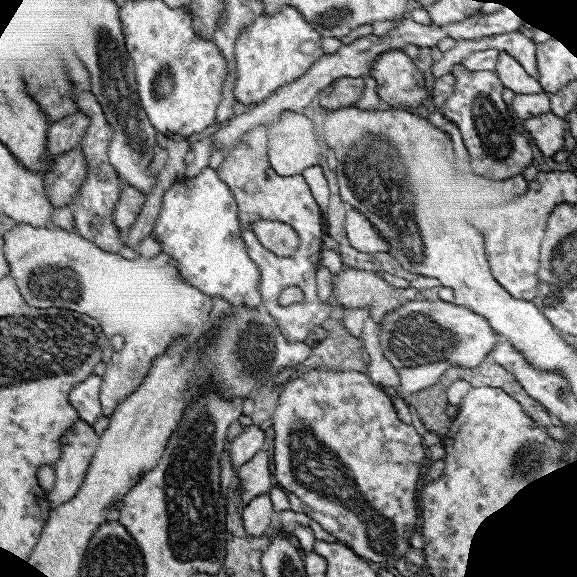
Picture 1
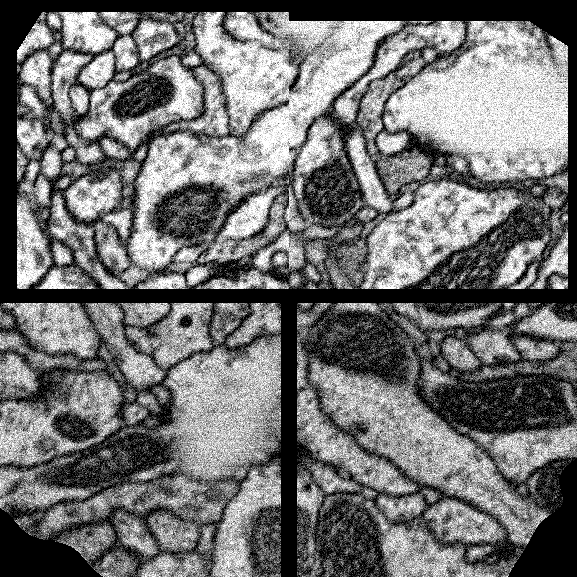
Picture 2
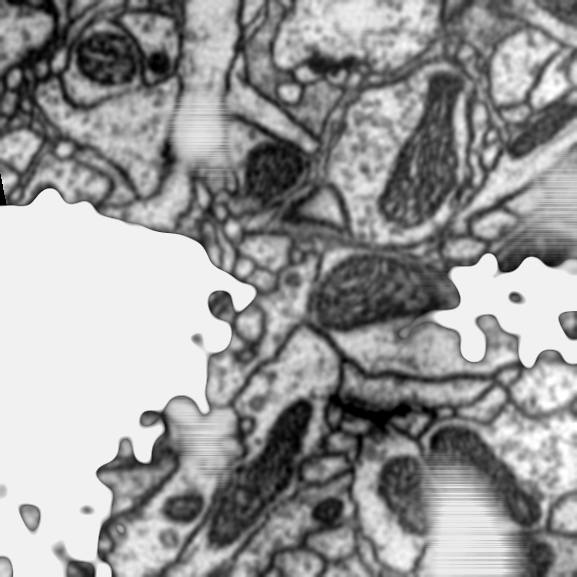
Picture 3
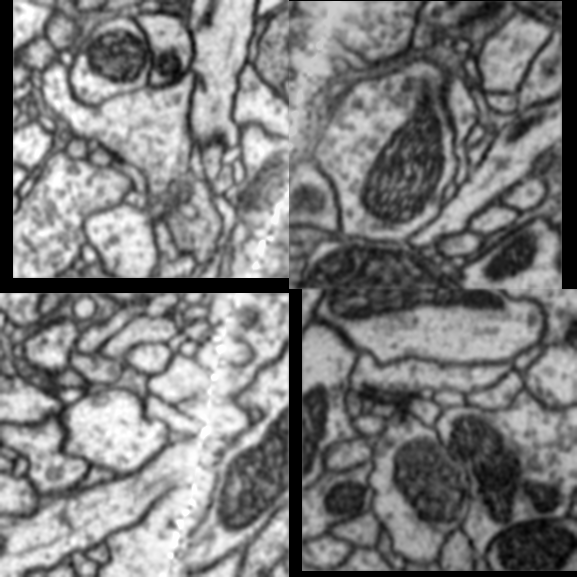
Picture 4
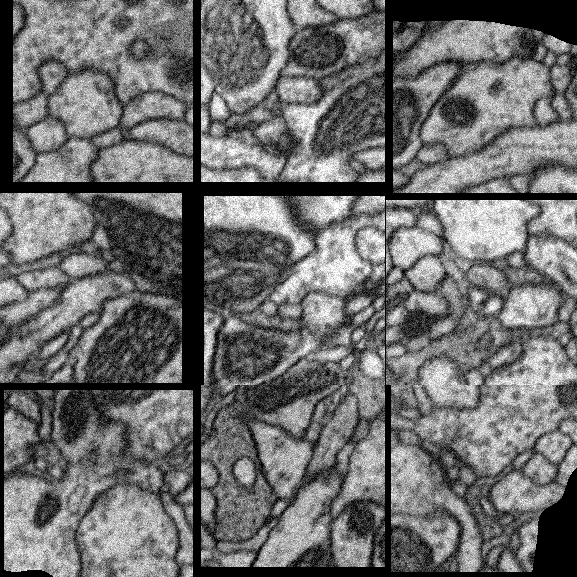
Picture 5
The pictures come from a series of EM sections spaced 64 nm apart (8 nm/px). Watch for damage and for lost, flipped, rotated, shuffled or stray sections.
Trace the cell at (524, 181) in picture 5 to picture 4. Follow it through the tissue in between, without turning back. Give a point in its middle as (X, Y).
(98, 475)

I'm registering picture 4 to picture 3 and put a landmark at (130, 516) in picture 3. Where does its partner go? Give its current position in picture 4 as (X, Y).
(127, 528)

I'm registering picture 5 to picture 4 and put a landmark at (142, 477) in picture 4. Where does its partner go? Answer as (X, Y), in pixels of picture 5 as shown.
(483, 172)

